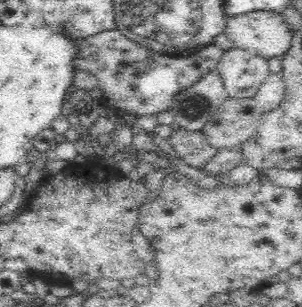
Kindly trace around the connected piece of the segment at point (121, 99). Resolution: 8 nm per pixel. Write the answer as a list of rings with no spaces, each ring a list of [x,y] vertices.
[[[115,29],[96,33],[92,37],[77,40],[76,56],[74,57],[74,69],[90,71],[97,78],[98,88],[103,91],[106,107],[113,107],[116,111],[123,111],[135,116],[155,115],[156,113],[171,110],[177,94],[187,89],[191,84],[201,79],[207,72],[215,70],[221,56],[225,51],[216,44],[205,47],[191,46],[188,52],[179,56],[167,56],[165,53],[154,52],[142,47]]]

